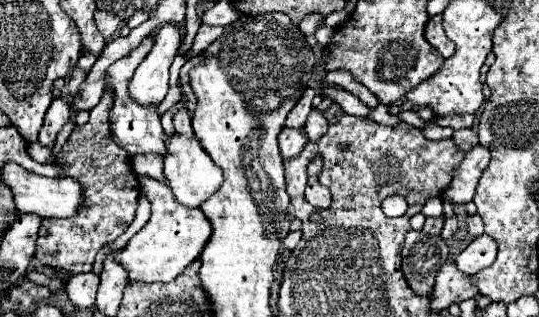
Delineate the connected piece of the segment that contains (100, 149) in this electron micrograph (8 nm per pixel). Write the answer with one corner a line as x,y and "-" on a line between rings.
105,88
99,104
89,112
91,118
83,128
75,128
65,144
65,150
57,158
59,164
67,164
65,176
77,178
85,188
85,204
73,218
45,218
39,228
35,258
43,266
63,268
73,274
89,272
95,262
95,254
105,244
121,236
135,218
139,182
131,168
129,154
115,144
109,132
109,108
113,104
113,88

